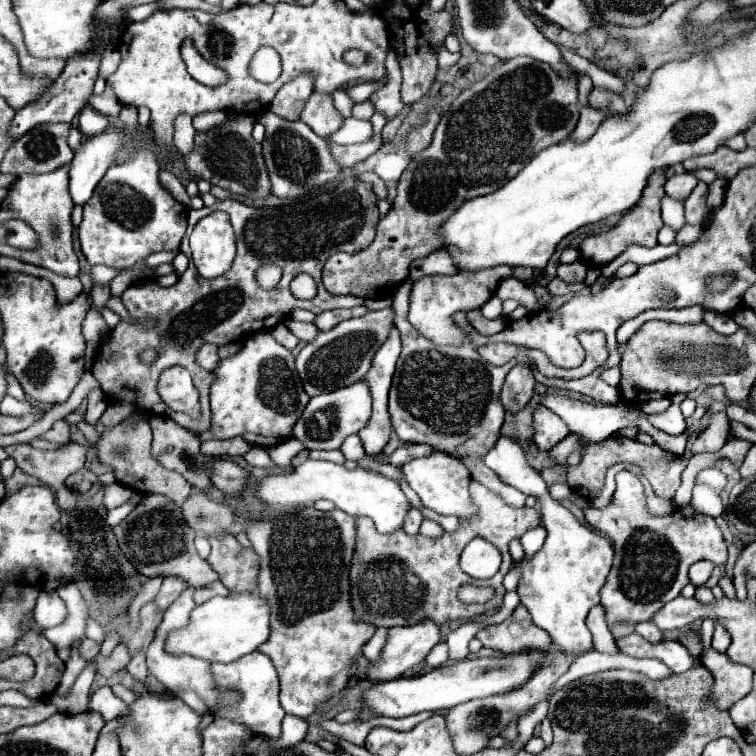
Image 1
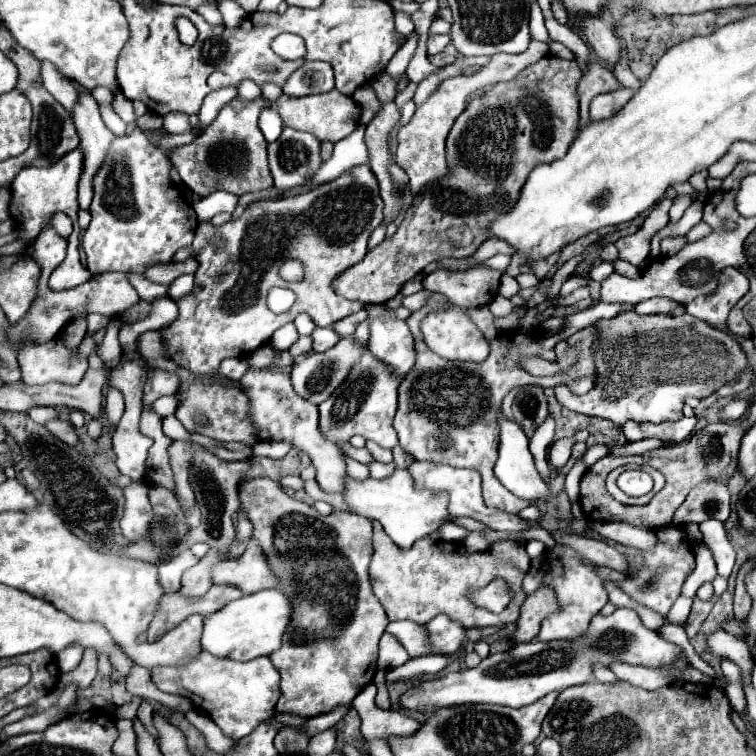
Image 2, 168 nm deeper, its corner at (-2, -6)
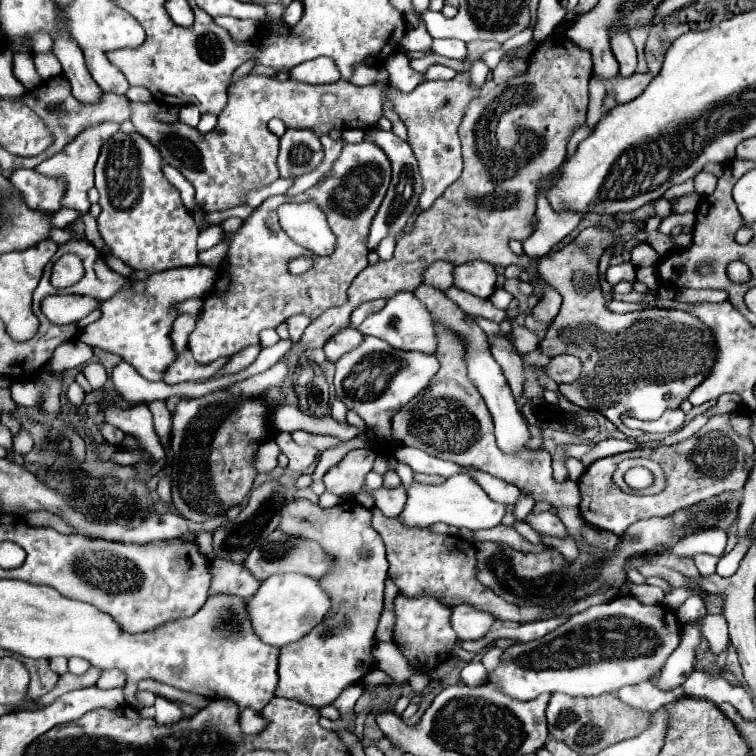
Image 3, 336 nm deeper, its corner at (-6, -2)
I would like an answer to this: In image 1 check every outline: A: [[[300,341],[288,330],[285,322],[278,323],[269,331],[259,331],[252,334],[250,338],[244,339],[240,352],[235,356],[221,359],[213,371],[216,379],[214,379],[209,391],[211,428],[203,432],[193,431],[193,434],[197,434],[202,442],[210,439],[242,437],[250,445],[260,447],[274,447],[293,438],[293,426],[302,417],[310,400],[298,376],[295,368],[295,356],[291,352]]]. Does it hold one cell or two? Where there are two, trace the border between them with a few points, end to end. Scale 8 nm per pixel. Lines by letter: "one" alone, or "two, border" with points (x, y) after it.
A: two, border (269, 331), (274, 338), (291, 350)

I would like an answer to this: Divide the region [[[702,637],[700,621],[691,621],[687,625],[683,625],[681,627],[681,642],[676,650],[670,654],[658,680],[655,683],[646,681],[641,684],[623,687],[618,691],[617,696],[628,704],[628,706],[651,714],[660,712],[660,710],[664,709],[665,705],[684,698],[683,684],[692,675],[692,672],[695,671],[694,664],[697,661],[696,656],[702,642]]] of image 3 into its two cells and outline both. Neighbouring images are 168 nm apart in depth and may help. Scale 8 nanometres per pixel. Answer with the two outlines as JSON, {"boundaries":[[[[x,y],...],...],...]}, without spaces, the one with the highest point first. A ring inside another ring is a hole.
{"boundaries":[[[[691,621],[681,627],[681,642],[670,654],[655,682],[658,690],[670,692],[683,687],[684,681],[695,671],[694,664],[702,637],[700,621]]],[[[646,681],[641,684],[630,685],[621,688],[617,696],[630,707],[646,713],[657,713],[671,704],[685,697],[683,687],[675,688],[670,692],[661,692],[655,683]]]]}

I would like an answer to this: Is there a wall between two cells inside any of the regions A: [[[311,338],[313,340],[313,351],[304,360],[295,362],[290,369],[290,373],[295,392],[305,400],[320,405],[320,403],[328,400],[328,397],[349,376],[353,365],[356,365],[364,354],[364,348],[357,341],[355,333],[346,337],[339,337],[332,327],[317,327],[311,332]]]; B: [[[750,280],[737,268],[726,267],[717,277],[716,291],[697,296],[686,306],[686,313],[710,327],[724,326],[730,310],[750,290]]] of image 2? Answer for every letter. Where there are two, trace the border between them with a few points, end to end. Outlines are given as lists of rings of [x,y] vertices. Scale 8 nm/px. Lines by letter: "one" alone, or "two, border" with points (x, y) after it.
A: two, border (339, 337), (326, 350), (313, 351)
B: one

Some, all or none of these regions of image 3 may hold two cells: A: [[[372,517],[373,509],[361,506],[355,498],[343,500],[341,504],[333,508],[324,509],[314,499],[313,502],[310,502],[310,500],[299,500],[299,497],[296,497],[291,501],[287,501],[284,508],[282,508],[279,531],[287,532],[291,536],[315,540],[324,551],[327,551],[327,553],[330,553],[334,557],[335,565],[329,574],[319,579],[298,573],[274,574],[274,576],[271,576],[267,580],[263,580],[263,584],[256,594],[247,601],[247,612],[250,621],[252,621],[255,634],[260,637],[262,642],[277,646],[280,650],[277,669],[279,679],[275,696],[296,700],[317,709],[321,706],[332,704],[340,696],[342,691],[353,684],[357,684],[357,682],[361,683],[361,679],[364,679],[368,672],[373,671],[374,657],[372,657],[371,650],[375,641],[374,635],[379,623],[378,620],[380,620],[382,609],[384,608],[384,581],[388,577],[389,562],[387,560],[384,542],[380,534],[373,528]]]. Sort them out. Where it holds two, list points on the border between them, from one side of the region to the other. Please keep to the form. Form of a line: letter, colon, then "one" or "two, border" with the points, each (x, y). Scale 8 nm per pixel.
A: two, border (319, 578), (320, 584), (330, 595), (330, 608), (306, 635), (286, 643), (279, 649)

